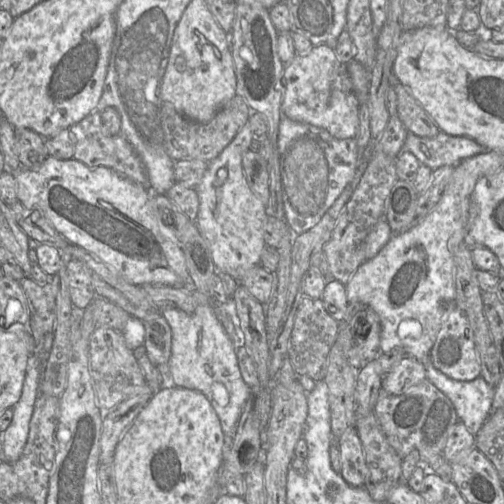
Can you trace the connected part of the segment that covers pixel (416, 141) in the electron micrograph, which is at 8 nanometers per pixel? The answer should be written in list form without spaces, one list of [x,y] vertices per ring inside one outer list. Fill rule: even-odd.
[[[440,132],[433,138],[408,133],[403,151],[411,152],[421,165],[434,171],[442,166],[455,166],[462,160],[477,156],[487,150],[468,137],[450,136]],[[421,144],[427,146],[427,154],[420,149]]]

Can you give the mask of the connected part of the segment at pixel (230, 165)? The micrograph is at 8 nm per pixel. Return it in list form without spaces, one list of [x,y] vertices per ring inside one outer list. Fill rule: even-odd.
[[[247,122],[231,143],[208,163],[202,180],[195,187],[199,198],[195,223],[209,245],[216,272],[228,274],[237,281],[240,281],[249,269],[260,265],[261,254],[266,245],[266,206],[248,186],[242,166],[243,154],[249,150],[253,138]]]

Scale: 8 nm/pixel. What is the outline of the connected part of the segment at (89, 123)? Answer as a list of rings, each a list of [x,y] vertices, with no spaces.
[[[93,110],[85,118],[69,128],[75,137],[73,159],[82,162],[90,168],[106,167],[112,169],[120,176],[151,190],[146,169],[140,157],[122,134],[115,136],[105,134],[101,122],[101,112]]]

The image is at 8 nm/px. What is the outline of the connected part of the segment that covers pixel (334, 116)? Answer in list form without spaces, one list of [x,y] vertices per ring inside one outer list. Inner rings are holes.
[[[328,44],[313,46],[305,54],[297,54],[286,64],[283,72],[284,97],[282,100],[282,116],[293,121],[309,124],[325,129],[337,139],[355,138],[359,128],[360,103],[353,89],[346,64],[339,61],[335,50]]]

